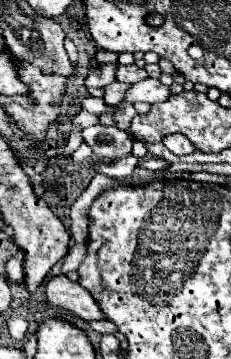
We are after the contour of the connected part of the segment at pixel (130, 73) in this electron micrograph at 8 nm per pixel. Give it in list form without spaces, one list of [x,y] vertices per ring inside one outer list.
[[[120,65],[116,71],[116,79],[124,81],[124,83],[138,83],[146,77],[148,77],[146,69],[140,69],[138,65]]]

